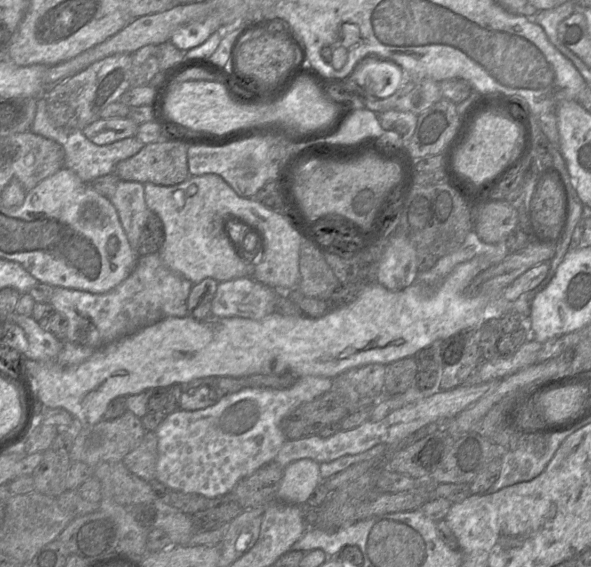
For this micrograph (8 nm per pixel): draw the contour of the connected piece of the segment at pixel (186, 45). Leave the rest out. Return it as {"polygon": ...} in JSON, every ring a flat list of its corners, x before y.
{"polygon":[[209,16,203,21,183,25,176,29,170,42,179,50,188,50,203,44,214,32,220,31,217,17]]}

